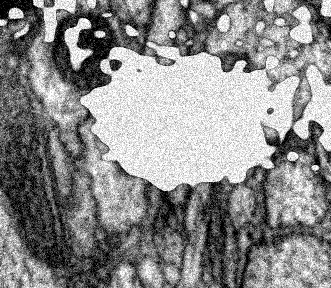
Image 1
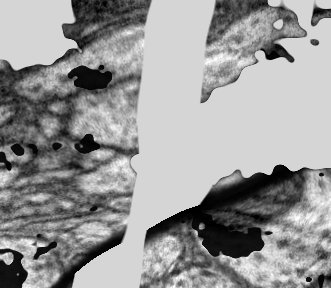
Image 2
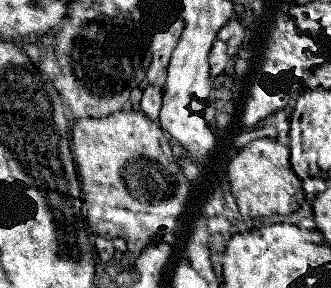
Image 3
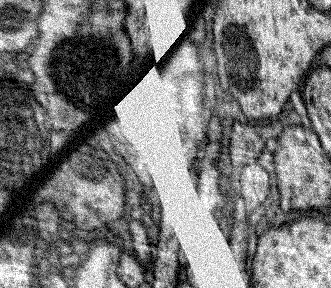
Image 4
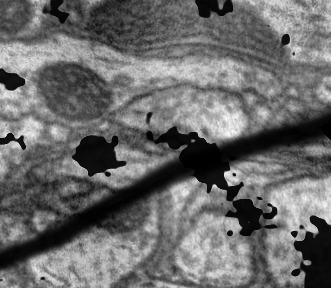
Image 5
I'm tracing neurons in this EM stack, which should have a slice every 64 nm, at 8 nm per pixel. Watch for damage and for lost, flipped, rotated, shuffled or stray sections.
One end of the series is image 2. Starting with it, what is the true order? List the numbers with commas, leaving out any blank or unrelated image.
2, 5, 1, 4, 3

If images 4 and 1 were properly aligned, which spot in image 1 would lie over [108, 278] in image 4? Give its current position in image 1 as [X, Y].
[130, 286]

